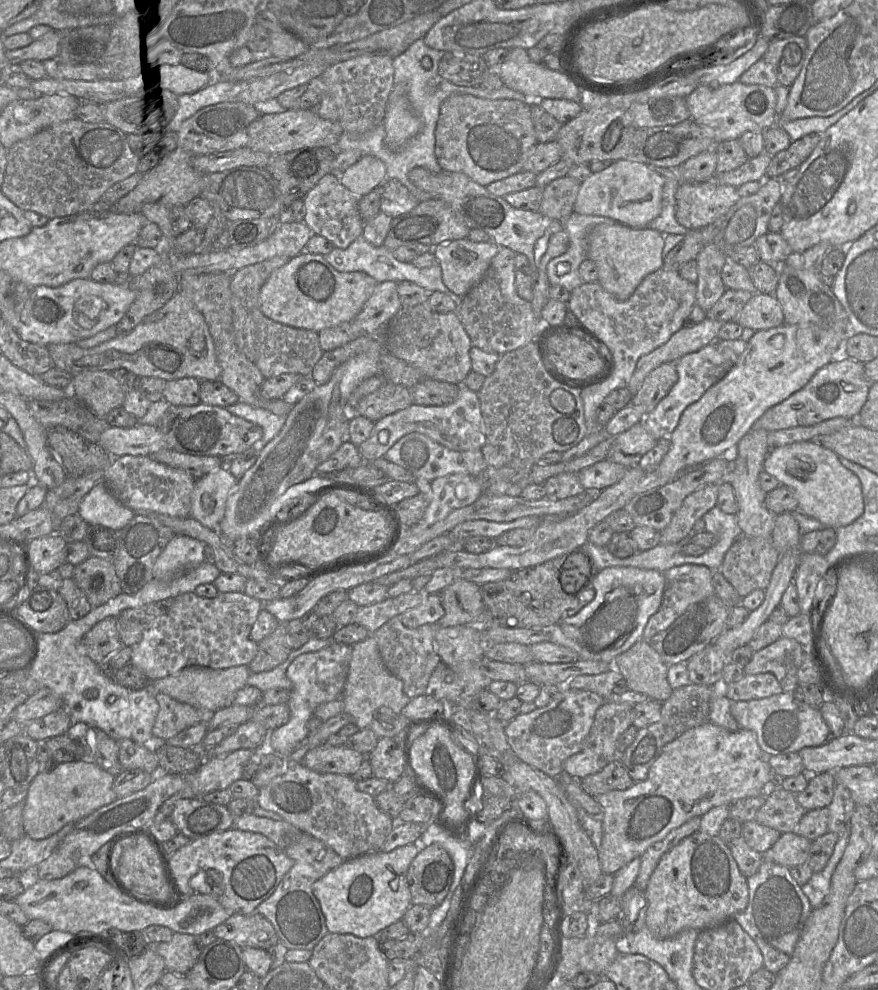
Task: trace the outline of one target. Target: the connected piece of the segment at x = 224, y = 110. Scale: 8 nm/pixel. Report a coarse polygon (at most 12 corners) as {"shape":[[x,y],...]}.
{"shape":[[239,101],[183,122],[177,148],[198,156],[247,147],[260,116]]}

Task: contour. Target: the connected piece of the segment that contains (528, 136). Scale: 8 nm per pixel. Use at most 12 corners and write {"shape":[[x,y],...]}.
{"shape":[[453,94],[435,156],[486,187],[538,144],[531,101]]}

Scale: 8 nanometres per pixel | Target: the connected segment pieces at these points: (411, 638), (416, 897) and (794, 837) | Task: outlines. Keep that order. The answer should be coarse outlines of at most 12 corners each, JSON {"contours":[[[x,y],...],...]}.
{"contours":[[[400,615],[373,634],[409,698],[425,694],[441,662],[435,625]],[[421,849],[406,875],[412,905],[430,910],[449,891],[452,859]],[[781,834],[763,860],[788,868],[807,863],[812,841]]]}

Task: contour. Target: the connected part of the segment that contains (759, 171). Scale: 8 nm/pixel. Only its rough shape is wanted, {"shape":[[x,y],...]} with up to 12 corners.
{"shape":[[763,152],[732,171],[715,174],[736,188],[763,182],[772,156]]}

